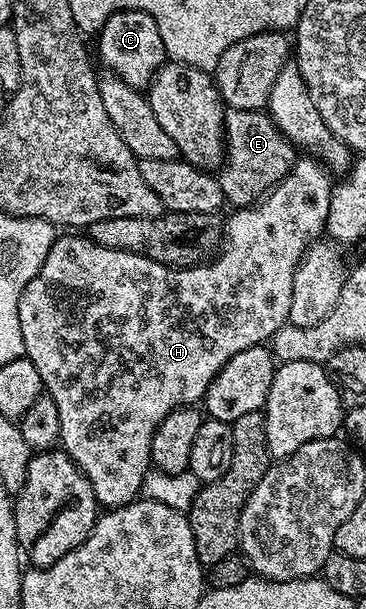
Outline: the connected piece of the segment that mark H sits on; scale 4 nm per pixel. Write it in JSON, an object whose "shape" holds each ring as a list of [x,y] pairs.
{"shape":[[[296,158],[291,171],[269,194],[263,196],[259,202],[252,203],[250,207],[238,208],[234,212],[235,219],[226,220],[221,250],[210,261],[200,263],[197,267],[166,267],[163,263],[141,257],[137,253],[105,249],[105,245],[97,245],[83,233],[63,233],[56,238],[49,249],[49,257],[45,257],[41,269],[33,277],[33,281],[25,285],[19,298],[21,337],[25,341],[23,354],[29,361],[33,361],[33,365],[37,365],[44,392],[51,395],[53,401],[57,401],[57,414],[61,417],[59,442],[62,450],[79,466],[81,473],[85,473],[89,485],[93,485],[95,500],[99,502],[100,508],[124,507],[126,503],[134,503],[140,498],[143,482],[152,470],[151,446],[153,433],[157,433],[157,425],[161,425],[161,421],[165,421],[165,417],[169,417],[169,413],[173,413],[178,407],[198,404],[217,373],[231,357],[250,346],[266,344],[285,326],[289,317],[289,304],[293,302],[293,273],[297,273],[297,265],[304,253],[327,230],[332,186],[332,176],[319,159]]]}

